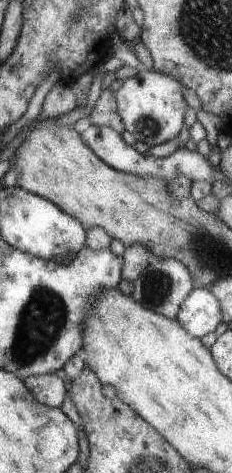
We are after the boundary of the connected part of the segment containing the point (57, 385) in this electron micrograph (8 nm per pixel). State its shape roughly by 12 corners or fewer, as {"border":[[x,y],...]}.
{"border":[[57,374],[25,377],[37,403],[60,408],[68,394]]}

